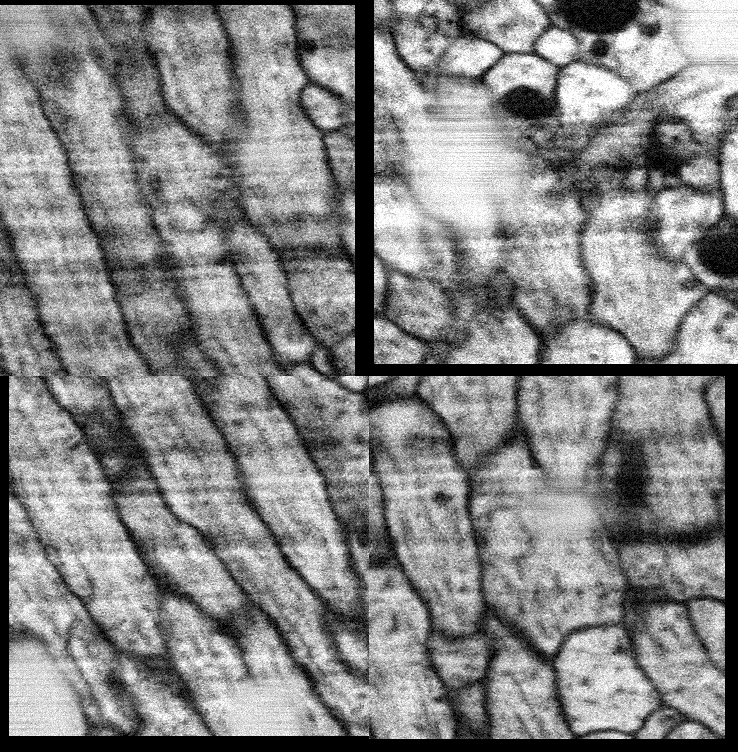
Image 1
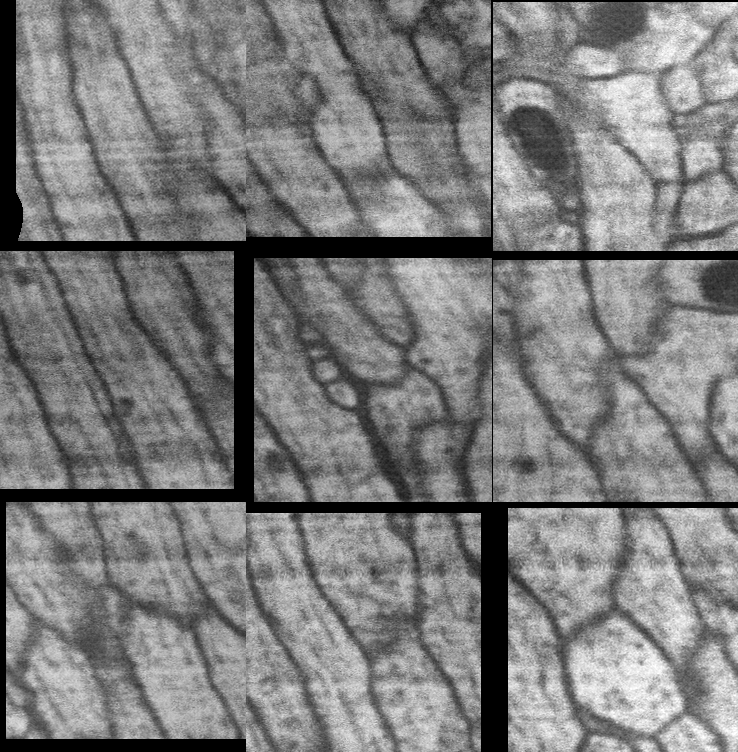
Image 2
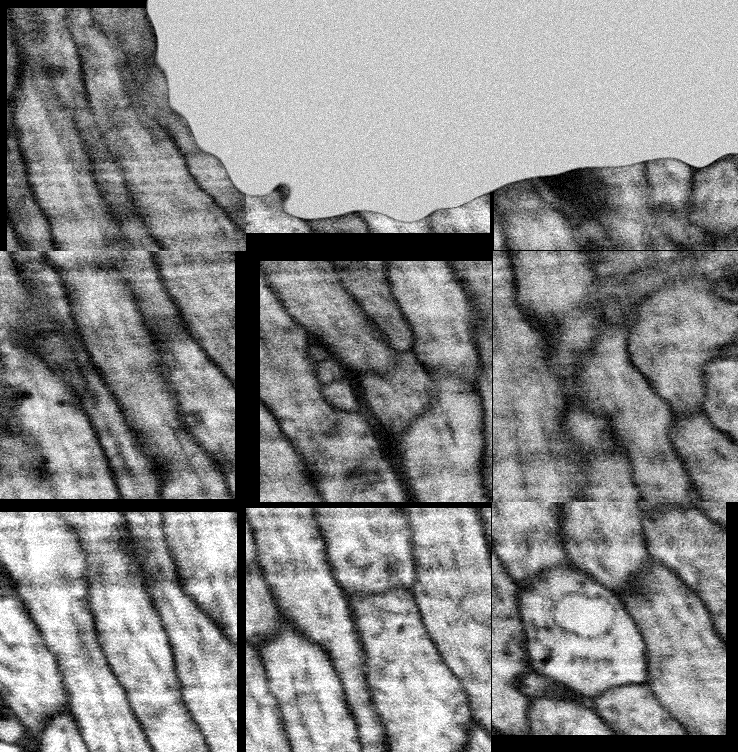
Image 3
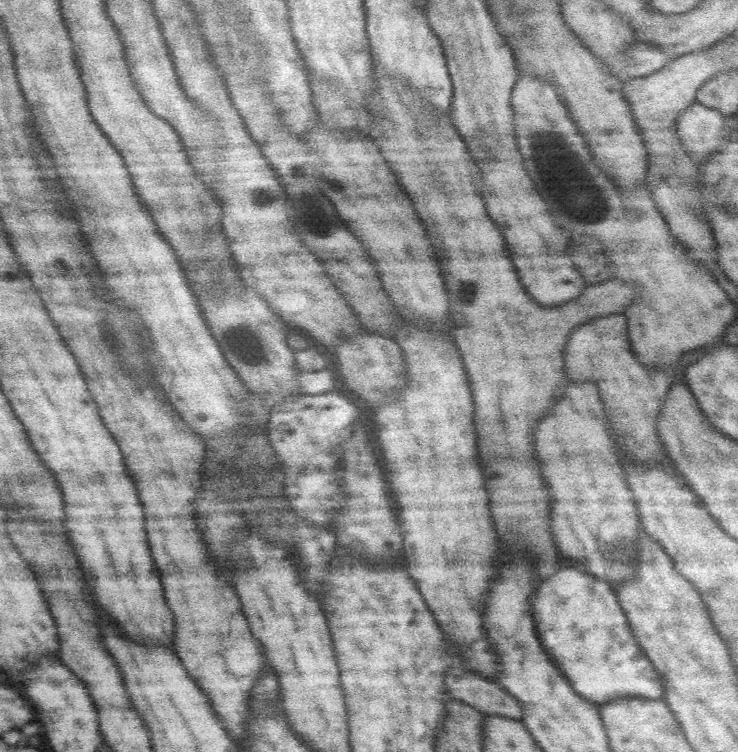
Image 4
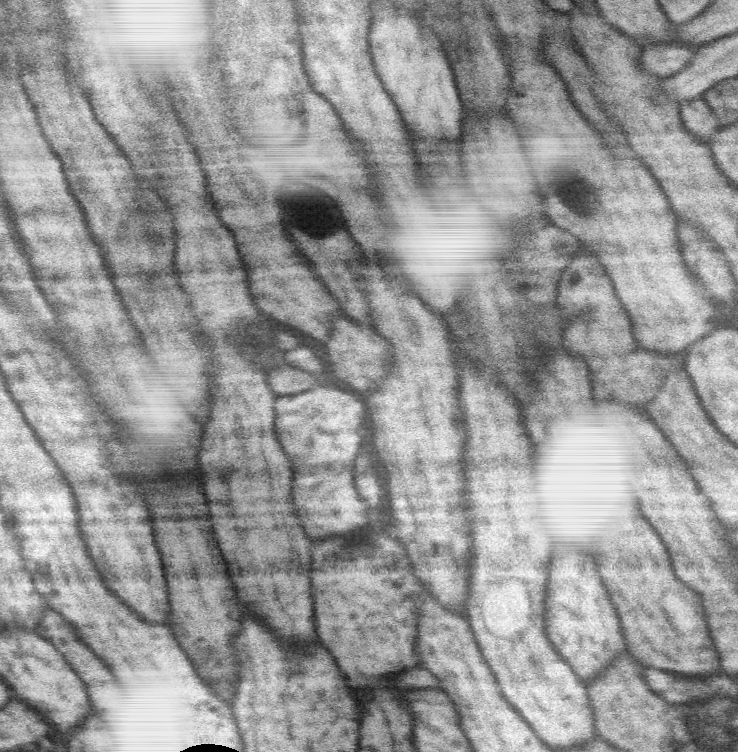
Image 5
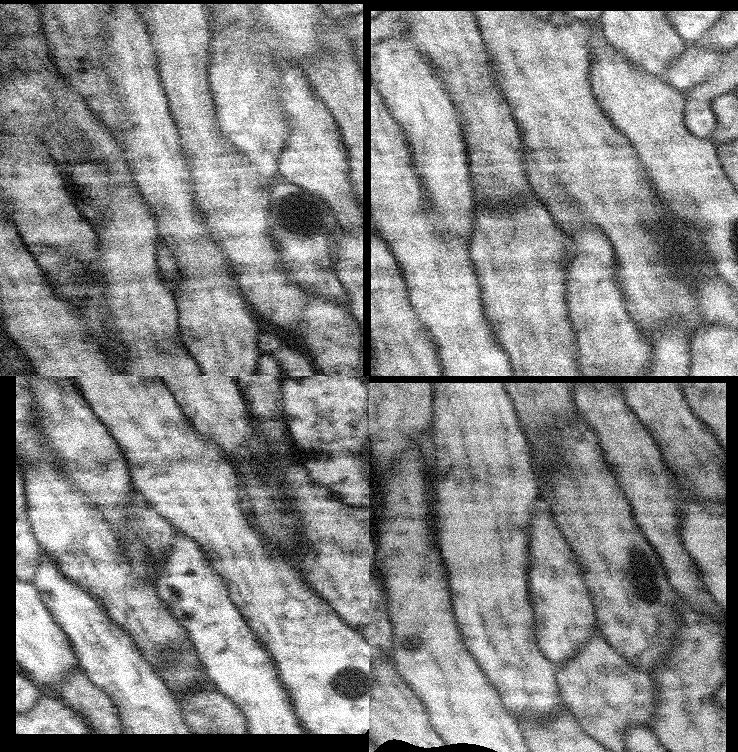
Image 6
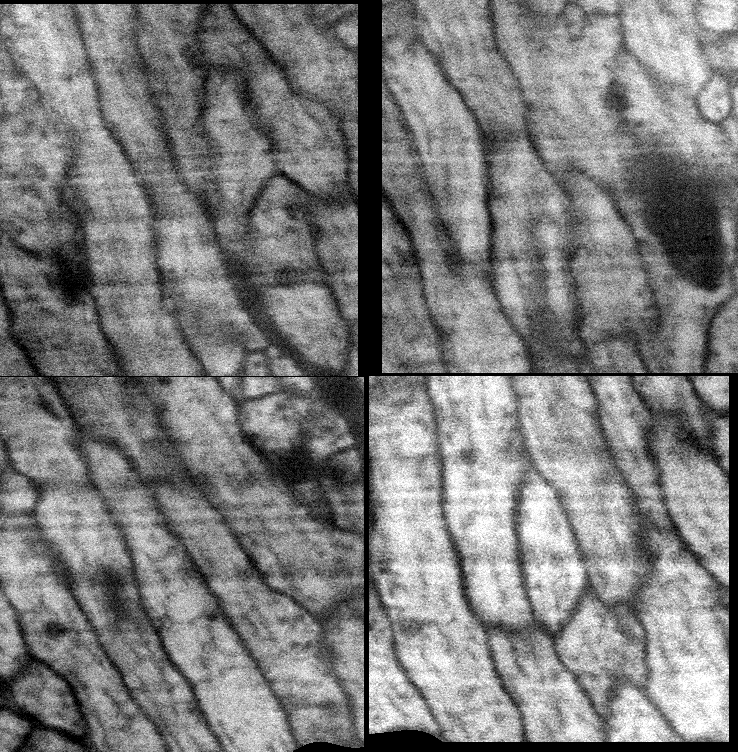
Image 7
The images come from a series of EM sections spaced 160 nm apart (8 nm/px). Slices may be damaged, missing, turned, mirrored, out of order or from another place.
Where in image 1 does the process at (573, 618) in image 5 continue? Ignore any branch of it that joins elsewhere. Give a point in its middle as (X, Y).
(599, 683)

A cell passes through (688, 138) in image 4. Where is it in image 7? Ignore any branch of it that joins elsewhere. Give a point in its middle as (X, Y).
(716, 102)

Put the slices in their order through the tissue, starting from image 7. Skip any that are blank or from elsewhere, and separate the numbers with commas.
7, 6, 5, 4, 3, 2, 1

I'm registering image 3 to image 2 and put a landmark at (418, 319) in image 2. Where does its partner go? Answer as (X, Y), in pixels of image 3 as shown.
(424, 323)

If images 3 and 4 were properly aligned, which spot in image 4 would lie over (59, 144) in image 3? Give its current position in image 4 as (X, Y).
(52, 136)

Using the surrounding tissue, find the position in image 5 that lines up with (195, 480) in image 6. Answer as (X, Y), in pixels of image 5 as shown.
(180, 498)

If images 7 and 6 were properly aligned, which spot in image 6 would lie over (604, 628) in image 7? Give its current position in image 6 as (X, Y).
(602, 646)

